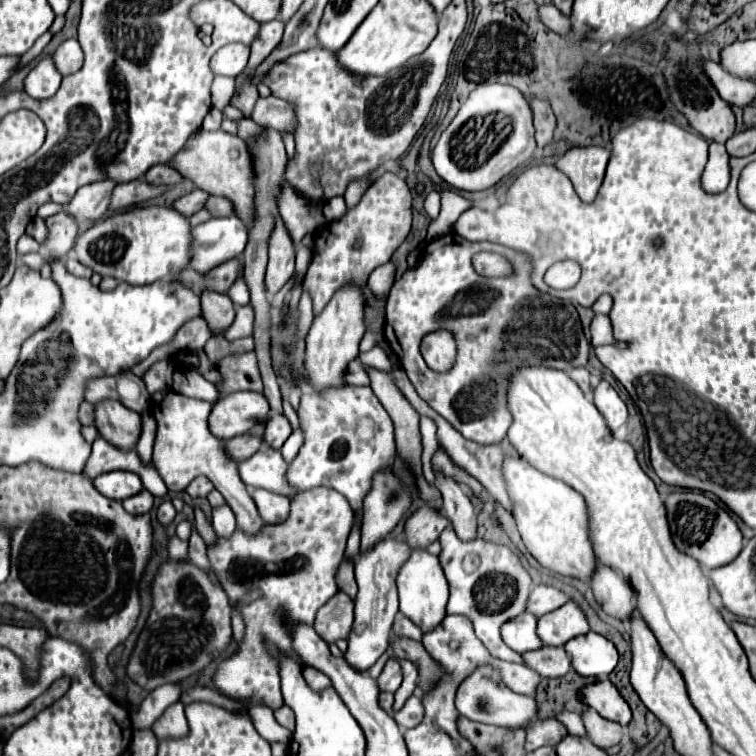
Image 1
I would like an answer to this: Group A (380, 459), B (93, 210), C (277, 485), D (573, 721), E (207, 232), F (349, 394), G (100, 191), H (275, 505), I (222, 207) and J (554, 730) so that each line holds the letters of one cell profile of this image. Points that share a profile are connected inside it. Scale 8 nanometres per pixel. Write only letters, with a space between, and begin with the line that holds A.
A F
B G
C
D
E
H
I
J

